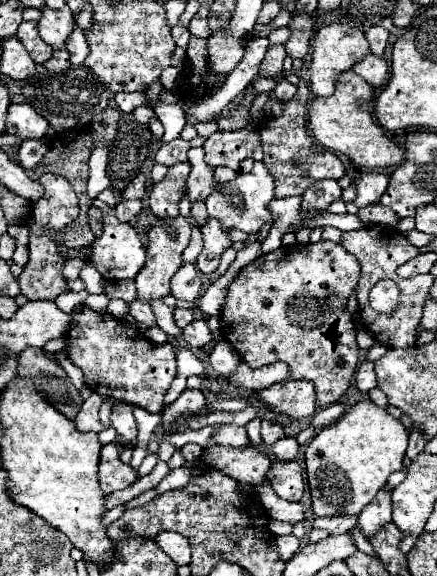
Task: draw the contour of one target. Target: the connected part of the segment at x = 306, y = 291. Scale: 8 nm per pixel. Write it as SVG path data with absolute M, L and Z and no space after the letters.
M298 243L292 247L280 247L276 251L264 253L256 257L250 265L246 265L230 285L226 297L226 311L222 309L220 315L222 335L226 331L226 339L250 367L262 367L276 361L284 361L292 369L292 379L314 381L318 409L322 409L338 401L346 393L360 357L356 329L348 313L348 297L358 285L358 279L360 265L354 255L346 253L340 243Z

